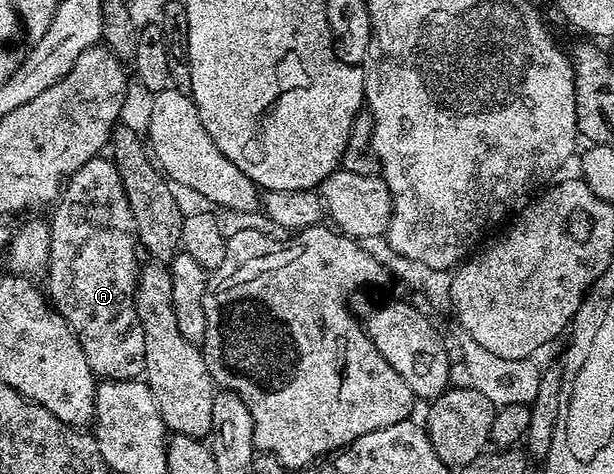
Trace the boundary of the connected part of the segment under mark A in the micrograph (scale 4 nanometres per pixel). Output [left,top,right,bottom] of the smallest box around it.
[44,156,145,379]

